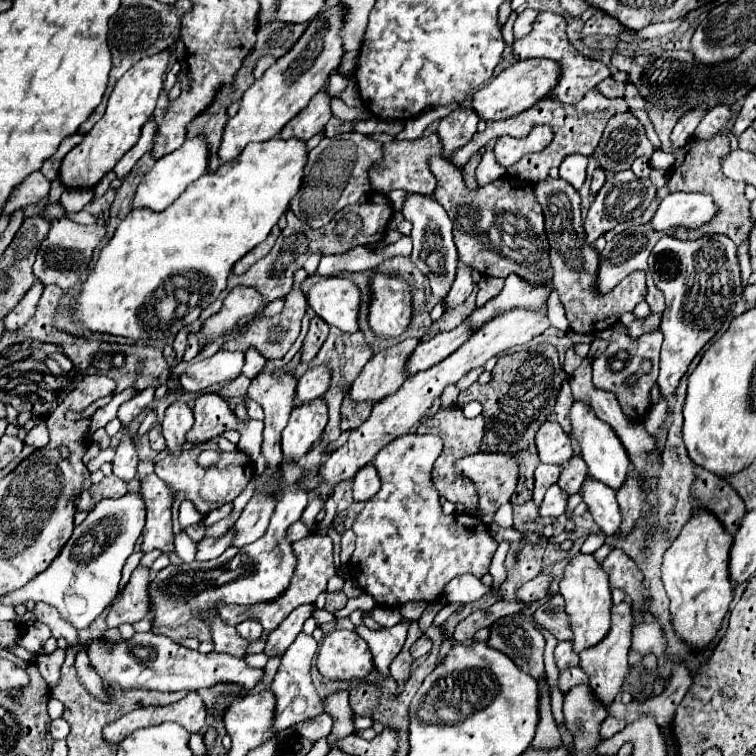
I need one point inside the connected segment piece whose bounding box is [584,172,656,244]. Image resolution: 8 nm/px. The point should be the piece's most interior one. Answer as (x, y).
(624, 197)

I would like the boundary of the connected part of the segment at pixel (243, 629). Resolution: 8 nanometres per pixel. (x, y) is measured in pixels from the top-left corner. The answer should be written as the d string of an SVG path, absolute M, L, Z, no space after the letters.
M246 620L246 622L242 622L242 624L236 626L236 632L238 632L238 636L242 636L242 638L254 642L254 640L260 638L262 626L260 626L258 622L254 622L254 620Z

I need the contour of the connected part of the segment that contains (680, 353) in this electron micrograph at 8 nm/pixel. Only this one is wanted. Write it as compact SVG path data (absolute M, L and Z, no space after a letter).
M662 236L648 258L654 284L666 296L666 310L662 314L664 344L660 352L660 374L656 380L660 398L670 398L680 378L686 374L694 356L706 342L722 328L726 316L736 306L742 284L736 246L728 236L706 236L700 240L676 240Z

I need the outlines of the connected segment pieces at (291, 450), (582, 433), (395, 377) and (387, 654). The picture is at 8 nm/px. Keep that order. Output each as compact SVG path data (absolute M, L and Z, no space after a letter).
M322 398L294 408L286 428L282 430L284 458L294 462L300 460L320 438L326 422L328 422L328 410Z
M574 402L572 404L570 418L572 418L572 432L574 432L574 436L578 438L578 442L582 446L582 458L584 458L584 462L588 466L588 474L592 478L604 482L612 490L622 488L622 484L626 482L626 476L628 476L630 458L628 458L628 452L624 450L622 442L614 434L614 430L606 422L598 420L594 416L594 410L584 402Z
M406 338L396 346L374 354L360 376L354 380L350 388L350 400L376 404L382 400L382 396L394 394L402 386L406 376L404 366L416 344L416 338Z
M400 622L392 628L380 628L380 630L356 626L356 632L368 642L372 656L374 656L374 664L376 664L378 672L382 674L382 678L388 678L388 666L402 650L408 626L410 626L410 622Z

